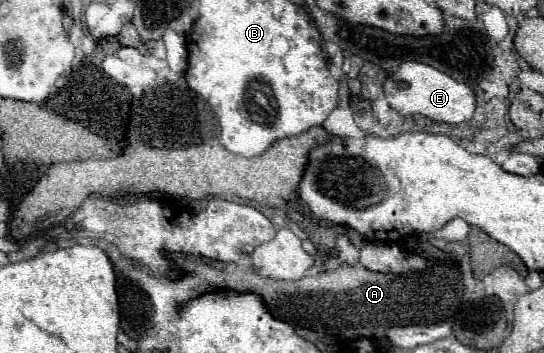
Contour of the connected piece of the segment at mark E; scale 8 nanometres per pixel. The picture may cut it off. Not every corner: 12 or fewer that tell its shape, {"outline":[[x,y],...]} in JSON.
{"outline":[[417,61],[385,79],[401,117],[461,125],[475,93]]}

